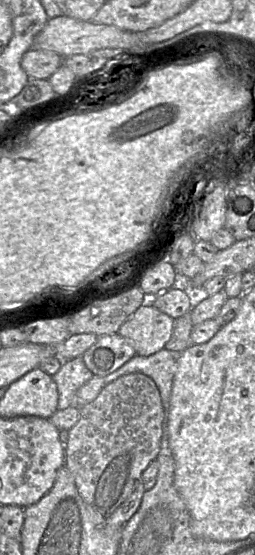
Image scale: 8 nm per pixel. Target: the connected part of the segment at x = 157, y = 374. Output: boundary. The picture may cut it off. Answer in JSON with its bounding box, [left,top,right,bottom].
[103,348,182,410]

